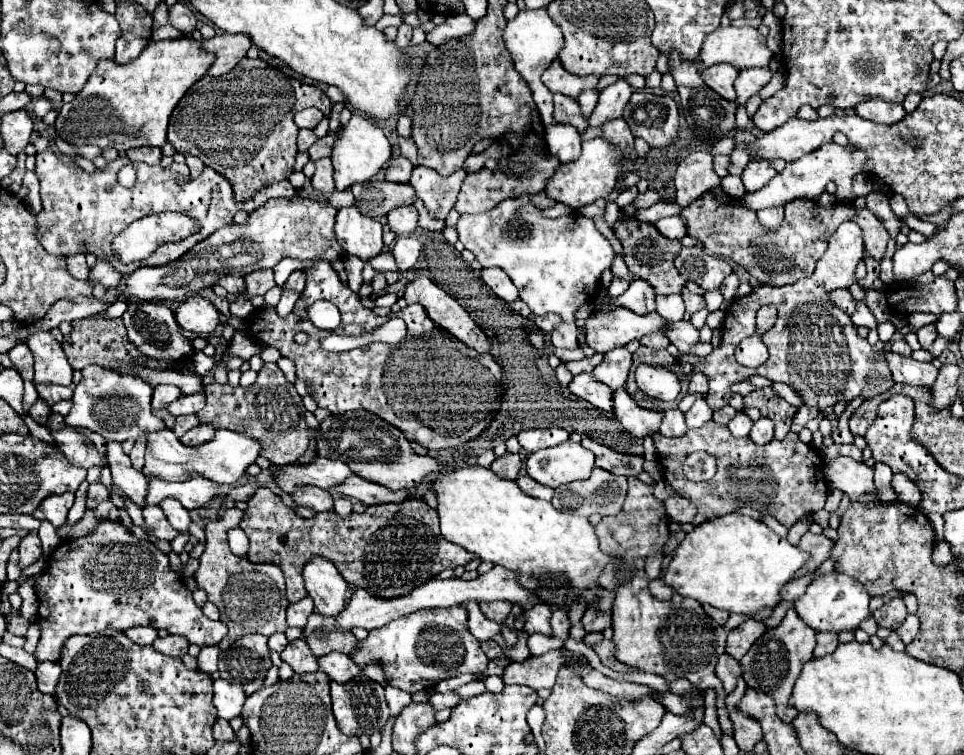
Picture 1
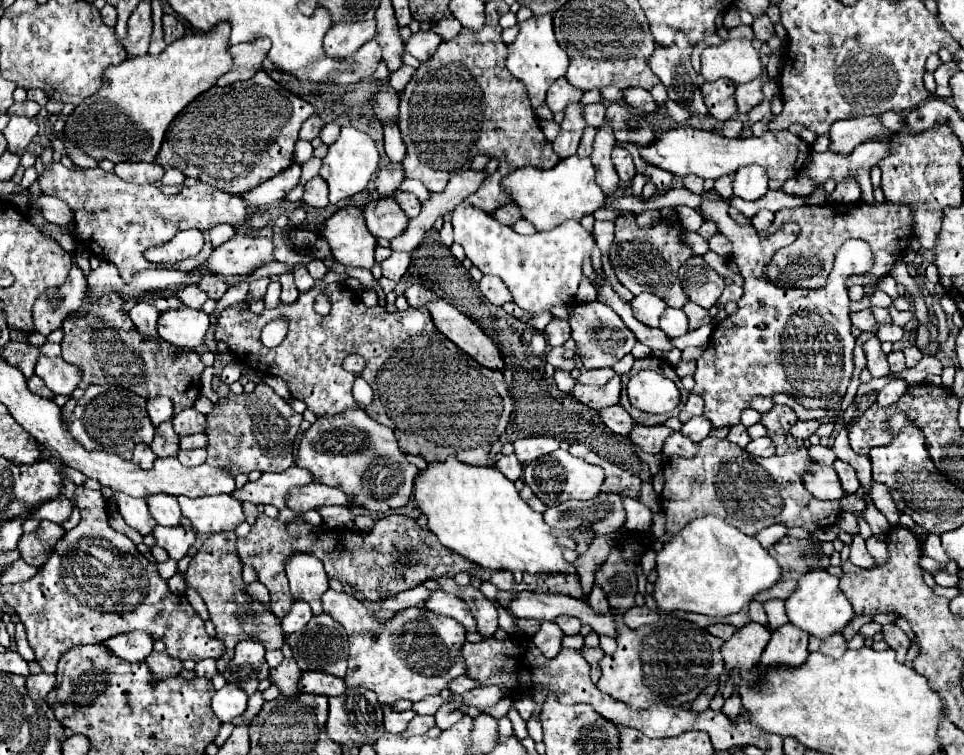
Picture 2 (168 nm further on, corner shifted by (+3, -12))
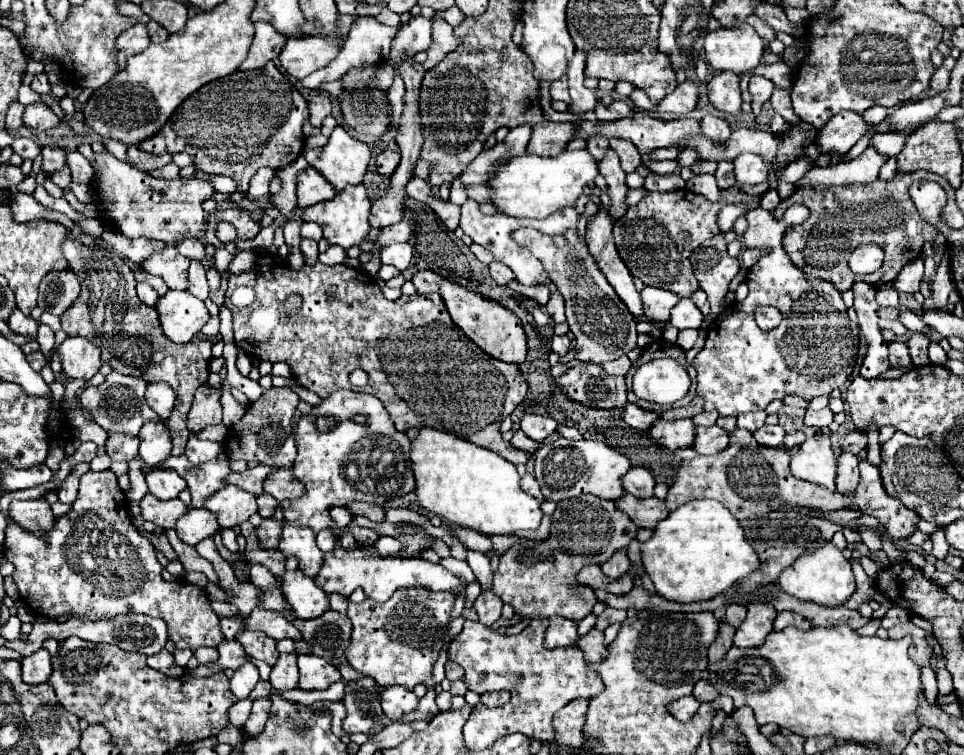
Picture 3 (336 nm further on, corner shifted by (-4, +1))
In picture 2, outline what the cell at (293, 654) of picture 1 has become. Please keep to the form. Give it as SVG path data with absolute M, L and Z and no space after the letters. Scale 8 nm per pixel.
M289 658L289 660L283 660L277 668L271 670L271 680L273 684L279 686L281 694L287 694L287 696L293 696L295 692L299 692L299 680L301 680L301 668L297 666L295 658Z

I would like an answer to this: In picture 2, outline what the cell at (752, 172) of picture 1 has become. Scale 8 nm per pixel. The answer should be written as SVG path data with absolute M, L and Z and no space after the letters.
M755 164L741 168L733 176L733 192L743 200L759 200L767 194L767 190L767 172Z

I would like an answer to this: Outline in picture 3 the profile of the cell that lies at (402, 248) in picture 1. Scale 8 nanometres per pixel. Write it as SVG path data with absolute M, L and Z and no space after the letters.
M394 243L394 245L384 247L380 257L382 257L382 263L394 265L396 269L404 271L412 259L412 247L408 243Z

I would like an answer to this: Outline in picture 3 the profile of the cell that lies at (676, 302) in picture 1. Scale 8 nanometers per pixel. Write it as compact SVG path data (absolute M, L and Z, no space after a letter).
M680 299L680 303L674 307L670 323L678 329L700 329L704 315L690 299Z

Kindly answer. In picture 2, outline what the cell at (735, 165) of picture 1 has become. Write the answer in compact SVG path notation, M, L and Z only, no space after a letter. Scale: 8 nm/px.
M721 176L715 180L715 190L723 196L729 198L733 194L733 178L731 176Z

